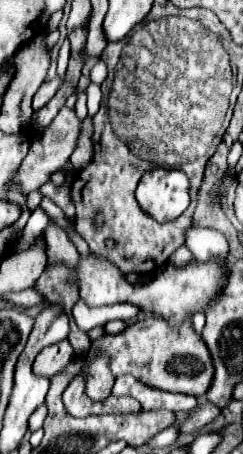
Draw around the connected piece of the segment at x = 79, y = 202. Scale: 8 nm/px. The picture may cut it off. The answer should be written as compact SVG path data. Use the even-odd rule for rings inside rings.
M104 50L104 54L100 58L108 66L108 80L102 84L102 104L100 104L98 114L94 116L94 134L100 134L100 138L94 144L92 162L74 176L74 182L70 186L70 198L76 206L76 230L88 242L92 254L96 254L98 258L108 258L108 262L112 262L120 272L124 272L124 274L126 272L150 274L150 272L156 272L162 266L166 266L172 250L176 250L184 242L184 230L192 222L192 212L196 206L196 192L200 188L206 162L200 164L196 160L196 162L188 162L188 164L180 166L180 170L184 174L188 174L190 190L194 190L192 204L180 218L176 218L172 222L156 222L154 218L148 218L148 214L144 214L144 210L140 210L140 204L136 202L134 192L136 192L140 178L148 170L152 170L156 164L144 162L142 158L134 156L130 152L130 148L114 134L110 120L108 120L106 100L108 100L110 80L114 76L114 66L118 62L118 56L106 56L106 50ZM96 210L100 210L104 214L104 226L100 230L96 230L92 226L92 218L94 218ZM106 238L116 240L114 250L106 250L106 246L104 246Z

